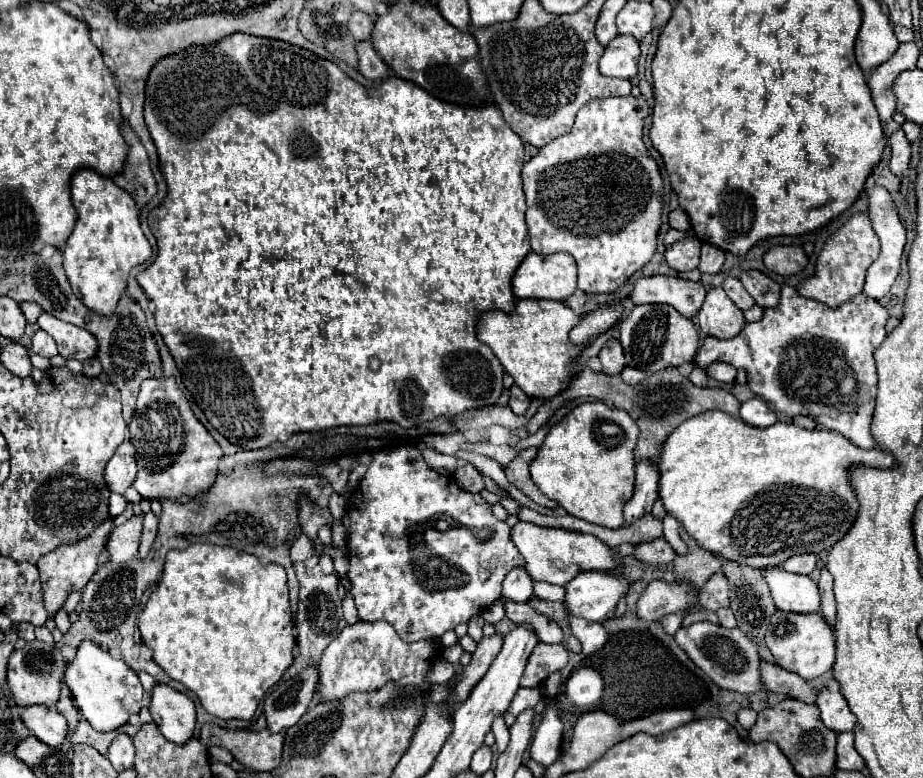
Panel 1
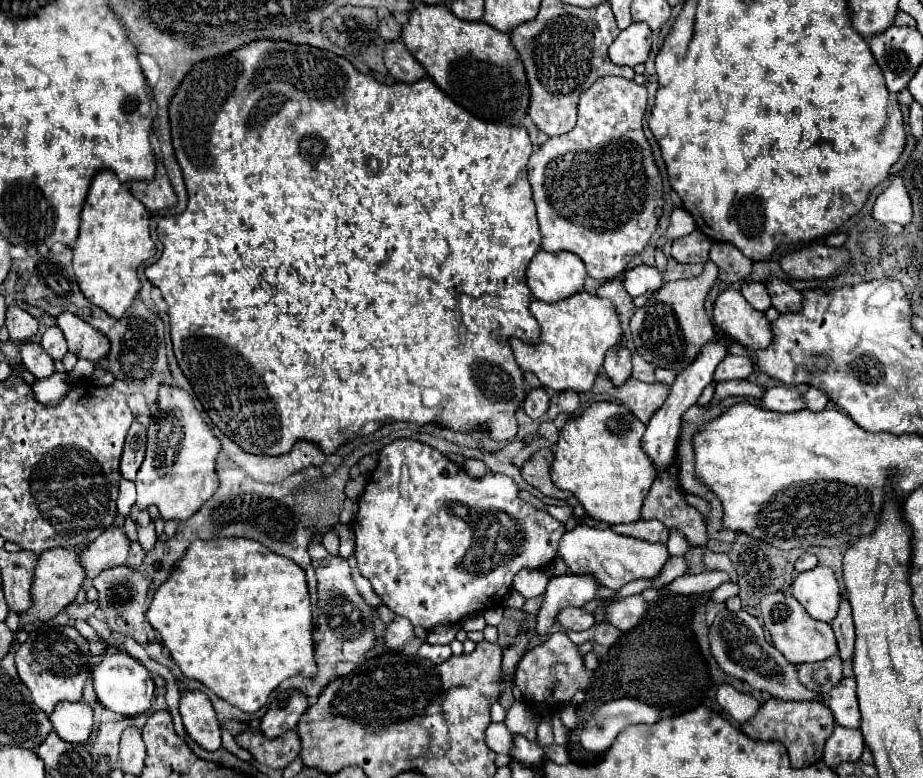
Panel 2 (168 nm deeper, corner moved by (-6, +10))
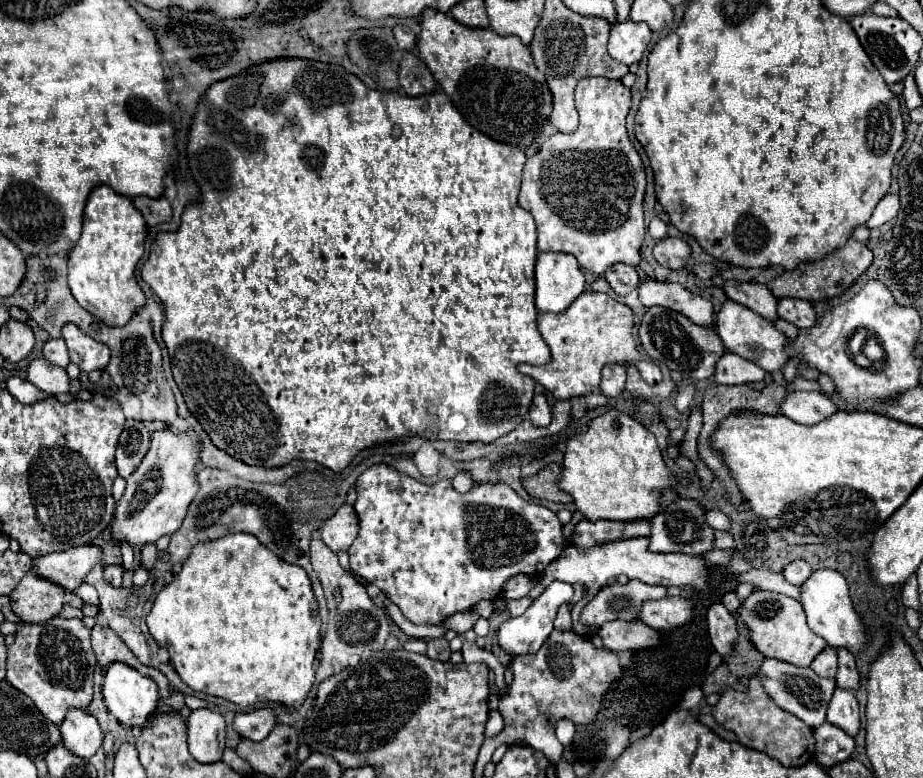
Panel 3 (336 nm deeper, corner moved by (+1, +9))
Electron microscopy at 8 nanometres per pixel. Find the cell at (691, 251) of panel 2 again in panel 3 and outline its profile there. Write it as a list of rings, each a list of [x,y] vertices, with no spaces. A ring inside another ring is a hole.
[[[663,238],[657,242],[657,246],[653,248],[653,256],[655,260],[671,270],[679,270],[685,268],[691,260],[691,246],[687,240],[683,238]]]

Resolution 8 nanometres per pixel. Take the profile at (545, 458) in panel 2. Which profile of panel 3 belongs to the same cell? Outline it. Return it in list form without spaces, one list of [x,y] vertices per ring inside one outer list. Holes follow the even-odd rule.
[[[549,464],[545,466],[541,472],[521,478],[523,488],[527,490],[527,494],[531,498],[539,498],[539,500],[551,500],[551,502],[571,502],[571,496],[563,490],[559,490],[557,486],[557,478],[559,478],[561,466],[559,464]]]

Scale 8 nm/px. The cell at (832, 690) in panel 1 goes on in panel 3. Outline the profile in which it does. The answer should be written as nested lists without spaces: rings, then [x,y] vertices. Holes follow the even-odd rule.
[[[839,686],[835,688],[829,708],[827,708],[827,722],[843,728],[851,736],[855,736],[859,732],[859,726],[861,726],[859,704],[851,690],[845,690]]]

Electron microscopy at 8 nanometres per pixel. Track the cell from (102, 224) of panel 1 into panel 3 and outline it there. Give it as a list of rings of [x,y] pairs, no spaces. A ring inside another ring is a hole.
[[[105,184],[91,190],[85,204],[81,238],[69,252],[69,288],[87,312],[109,326],[127,324],[135,310],[145,304],[143,290],[135,280],[135,268],[145,252],[145,232],[145,218],[133,208],[131,198],[117,194]]]

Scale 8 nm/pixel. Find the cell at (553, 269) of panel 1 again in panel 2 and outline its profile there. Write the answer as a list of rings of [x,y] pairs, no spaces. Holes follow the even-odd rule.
[[[538,251],[528,267],[528,285],[532,295],[546,303],[562,301],[584,289],[586,269],[578,255],[568,251]]]

